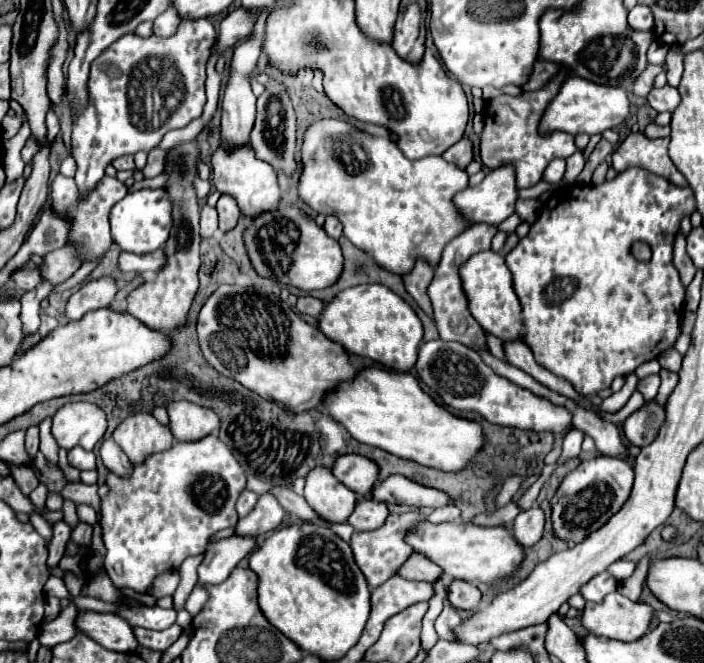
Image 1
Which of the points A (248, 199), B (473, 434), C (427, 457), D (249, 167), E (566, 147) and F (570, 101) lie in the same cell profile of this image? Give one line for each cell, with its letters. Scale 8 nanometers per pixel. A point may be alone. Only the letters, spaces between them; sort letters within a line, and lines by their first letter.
A D
B C
E
F

